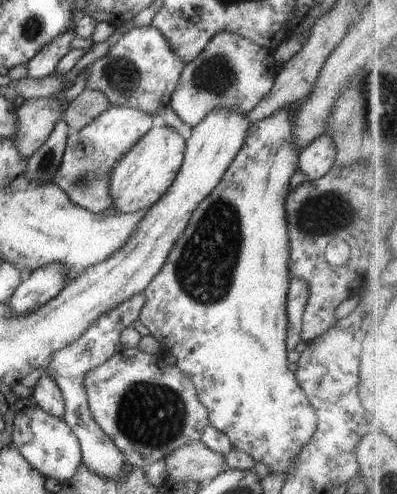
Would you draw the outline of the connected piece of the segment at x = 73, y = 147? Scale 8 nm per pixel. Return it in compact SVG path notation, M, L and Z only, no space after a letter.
M111 105L80 131L70 132L59 170L53 182L65 191L70 201L93 214L114 210L109 193L109 177L119 159L153 128L150 113L134 108Z

